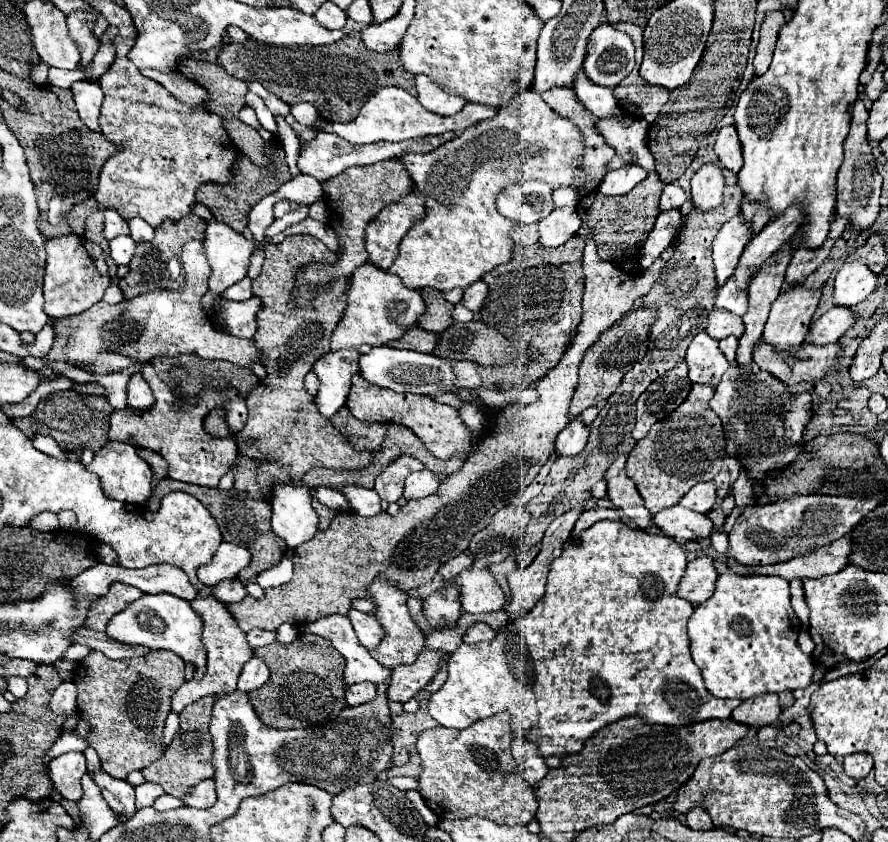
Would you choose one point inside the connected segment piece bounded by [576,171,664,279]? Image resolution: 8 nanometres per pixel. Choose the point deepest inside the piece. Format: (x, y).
(619, 225)

